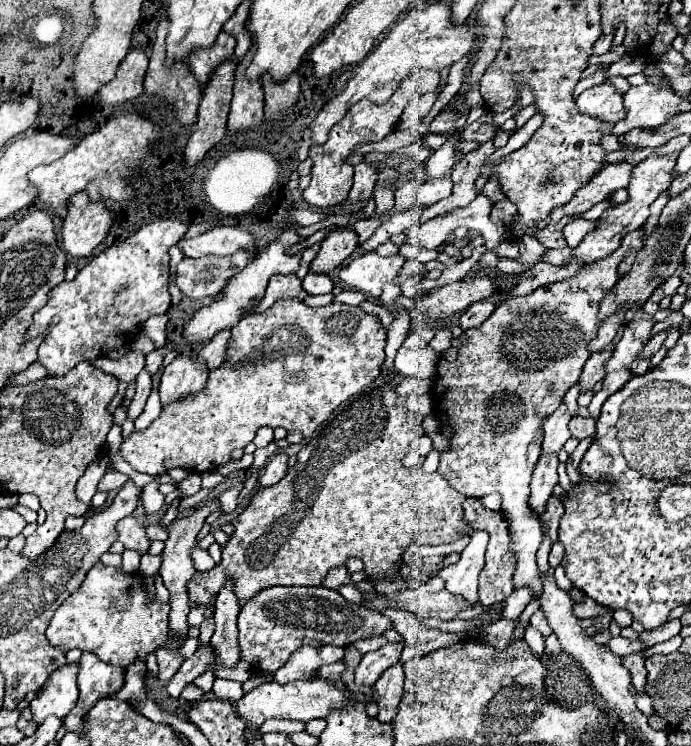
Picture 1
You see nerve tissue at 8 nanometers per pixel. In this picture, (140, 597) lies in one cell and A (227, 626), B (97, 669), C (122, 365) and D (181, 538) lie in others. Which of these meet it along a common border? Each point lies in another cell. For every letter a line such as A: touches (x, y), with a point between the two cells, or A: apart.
A: apart
B: touches (104, 661)
C: apart
D: touches (168, 623)

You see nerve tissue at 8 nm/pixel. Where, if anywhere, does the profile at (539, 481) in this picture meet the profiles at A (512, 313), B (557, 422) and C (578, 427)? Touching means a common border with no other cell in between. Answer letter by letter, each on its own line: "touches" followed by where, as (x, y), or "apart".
A: touches (530, 487)
B: touches (549, 452)
C: apart

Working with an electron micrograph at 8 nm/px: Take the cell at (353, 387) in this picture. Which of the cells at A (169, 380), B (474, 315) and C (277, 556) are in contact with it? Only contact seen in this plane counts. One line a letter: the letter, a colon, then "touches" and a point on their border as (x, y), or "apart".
A: touches (191, 394)
B: apart
C: touches (365, 388)

